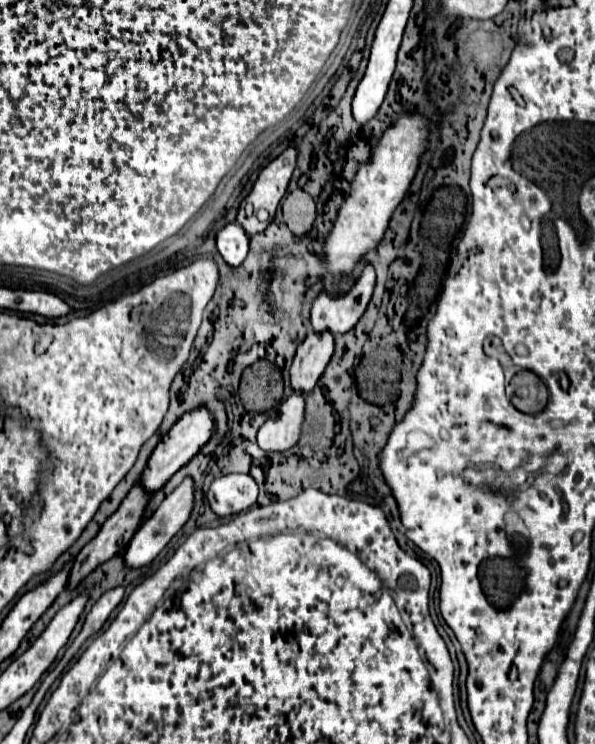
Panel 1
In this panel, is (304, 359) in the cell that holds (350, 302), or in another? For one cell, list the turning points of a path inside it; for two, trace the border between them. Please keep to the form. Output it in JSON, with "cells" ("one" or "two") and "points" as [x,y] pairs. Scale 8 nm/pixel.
{"cells":"two","points":[[311,329],[314,331],[314,334],[328,333],[334,336]]}

